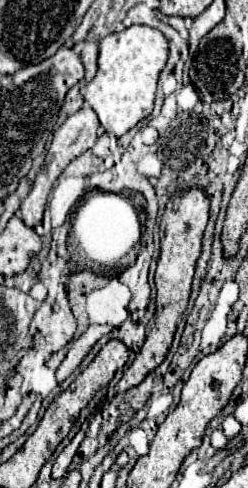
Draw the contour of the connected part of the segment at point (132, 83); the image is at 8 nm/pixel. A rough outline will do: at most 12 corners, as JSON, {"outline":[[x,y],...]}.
{"outline":[[130,26],[100,42],[80,88],[114,136],[154,108],[164,34]]}

